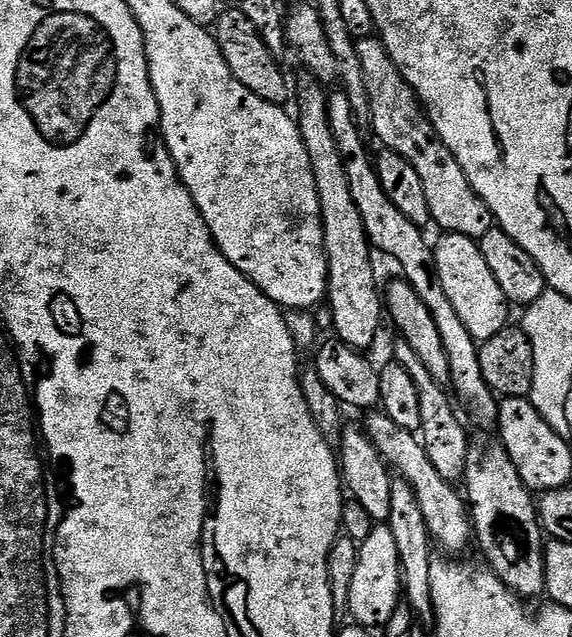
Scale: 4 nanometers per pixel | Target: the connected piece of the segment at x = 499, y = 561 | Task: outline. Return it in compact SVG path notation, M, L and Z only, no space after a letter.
M501 443L471 444L466 456L465 485L464 497L470 510L472 537L486 556L485 564L519 597L541 598L546 592L546 550L536 497L524 479L520 479L516 463L512 463Z

